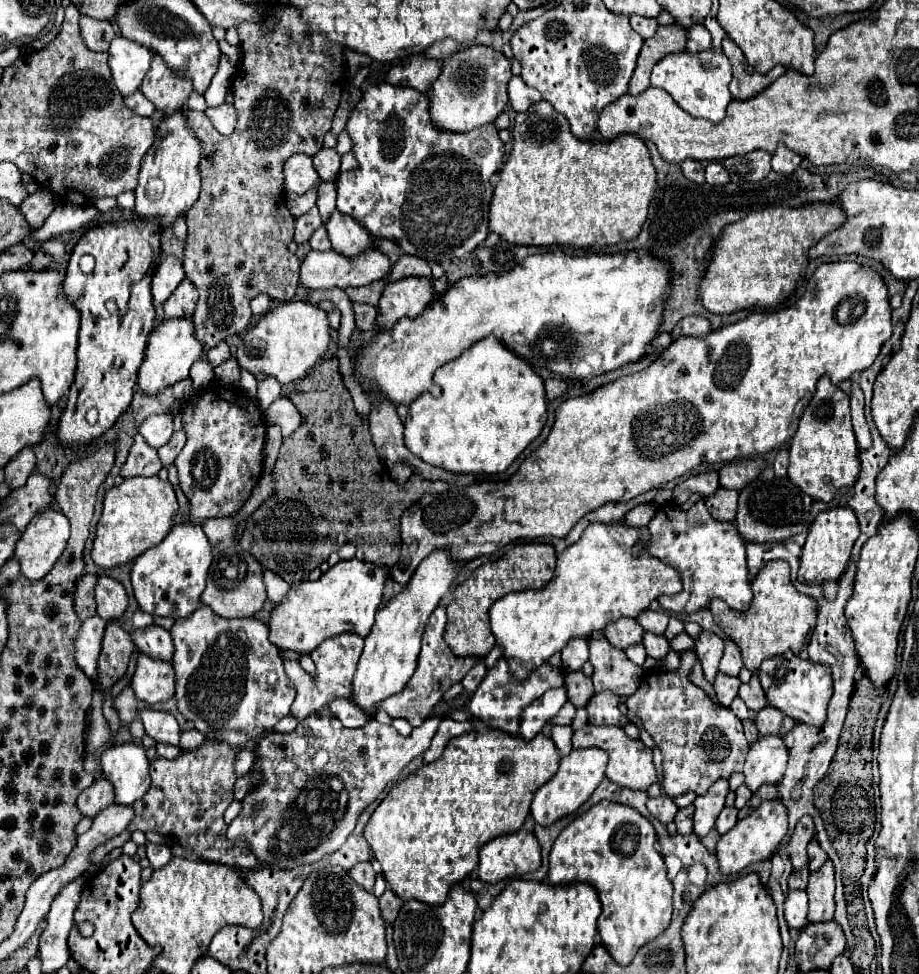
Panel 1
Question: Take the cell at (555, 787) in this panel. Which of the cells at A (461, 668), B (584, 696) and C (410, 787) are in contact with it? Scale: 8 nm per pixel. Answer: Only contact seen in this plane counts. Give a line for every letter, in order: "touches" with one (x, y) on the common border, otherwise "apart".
A: apart
B: apart
C: touches (543, 784)

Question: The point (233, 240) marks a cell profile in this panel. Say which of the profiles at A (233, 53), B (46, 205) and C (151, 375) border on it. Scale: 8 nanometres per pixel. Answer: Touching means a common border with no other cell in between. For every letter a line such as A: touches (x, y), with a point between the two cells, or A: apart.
A: touches (241, 54)
B: apart
C: touches (197, 335)

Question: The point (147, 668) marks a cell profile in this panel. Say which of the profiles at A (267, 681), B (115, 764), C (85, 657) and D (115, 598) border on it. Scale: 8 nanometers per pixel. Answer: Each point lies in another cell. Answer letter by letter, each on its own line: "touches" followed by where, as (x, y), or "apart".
A: touches (174, 678)
B: apart
C: apart
D: apart

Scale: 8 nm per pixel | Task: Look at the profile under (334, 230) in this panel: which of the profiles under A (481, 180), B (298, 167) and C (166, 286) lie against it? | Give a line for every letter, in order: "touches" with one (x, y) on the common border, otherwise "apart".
A: touches (355, 221)
B: apart
C: apart

